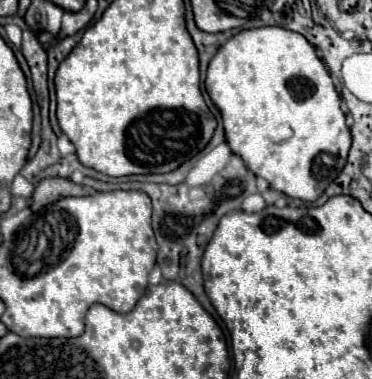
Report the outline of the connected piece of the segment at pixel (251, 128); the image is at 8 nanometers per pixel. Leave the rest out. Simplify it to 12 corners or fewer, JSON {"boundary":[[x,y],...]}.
{"boundary":[[241,30],[205,88],[231,150],[313,202],[351,132],[299,32]]}

